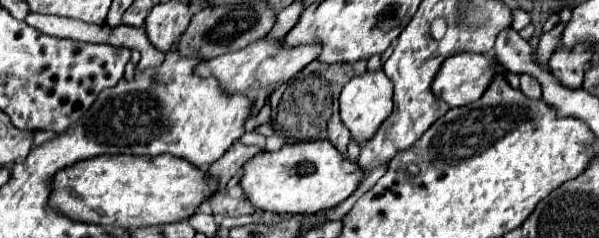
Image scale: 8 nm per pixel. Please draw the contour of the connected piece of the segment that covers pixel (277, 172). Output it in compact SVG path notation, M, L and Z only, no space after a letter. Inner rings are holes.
M330 141L284 145L276 153L262 151L244 165L240 187L252 207L268 213L320 213L342 203L362 179L356 163L344 159Z

